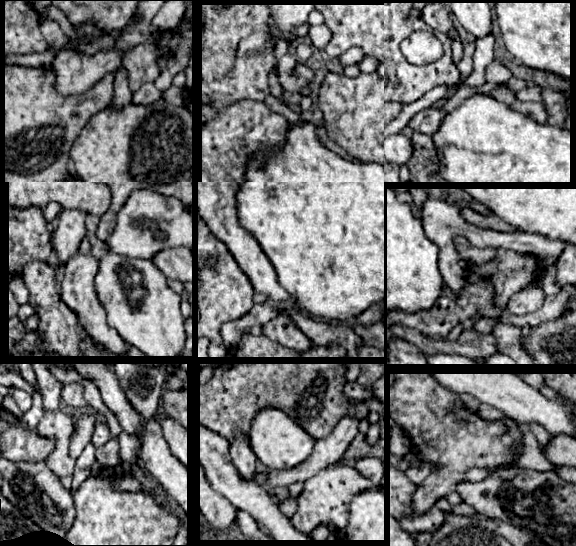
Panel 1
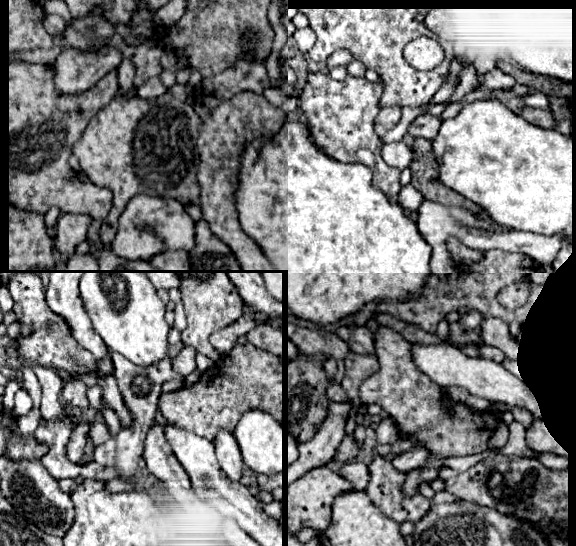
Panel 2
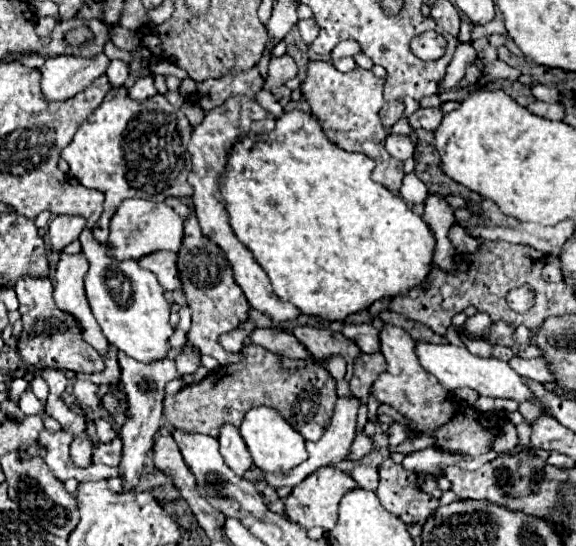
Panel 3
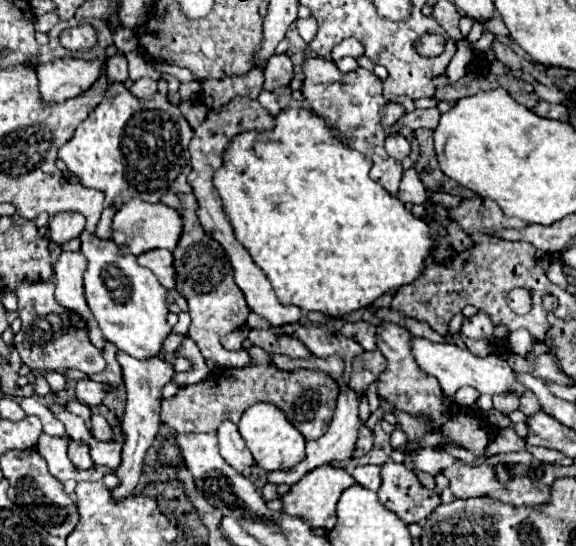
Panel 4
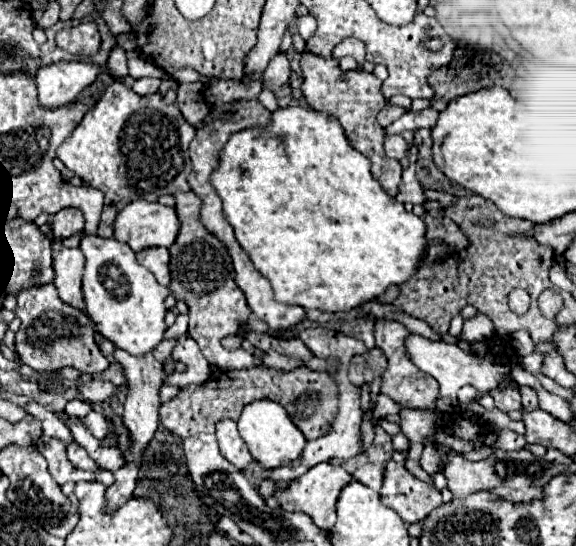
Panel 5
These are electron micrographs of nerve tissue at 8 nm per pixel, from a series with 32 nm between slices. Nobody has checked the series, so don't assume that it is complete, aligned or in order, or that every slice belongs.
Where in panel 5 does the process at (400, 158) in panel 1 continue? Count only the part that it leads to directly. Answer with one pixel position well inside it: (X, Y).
(395, 146)

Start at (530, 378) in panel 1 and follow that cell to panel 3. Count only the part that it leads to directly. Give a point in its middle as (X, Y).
(539, 369)

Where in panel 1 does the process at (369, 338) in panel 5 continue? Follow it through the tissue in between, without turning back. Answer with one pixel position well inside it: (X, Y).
(377, 335)

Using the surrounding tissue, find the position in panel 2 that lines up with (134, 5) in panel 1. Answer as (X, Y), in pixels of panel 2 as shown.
(139, 1)

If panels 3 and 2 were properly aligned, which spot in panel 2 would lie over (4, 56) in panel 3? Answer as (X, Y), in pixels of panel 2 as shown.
(13, 53)

